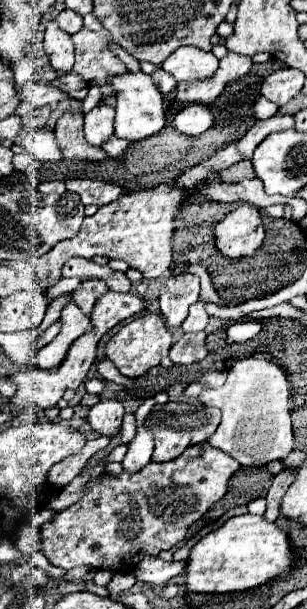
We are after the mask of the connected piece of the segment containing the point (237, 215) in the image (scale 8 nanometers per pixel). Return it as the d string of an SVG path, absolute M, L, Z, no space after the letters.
M243 204L225 216L215 228L215 242L221 254L229 258L253 256L265 238L261 212L251 204Z

